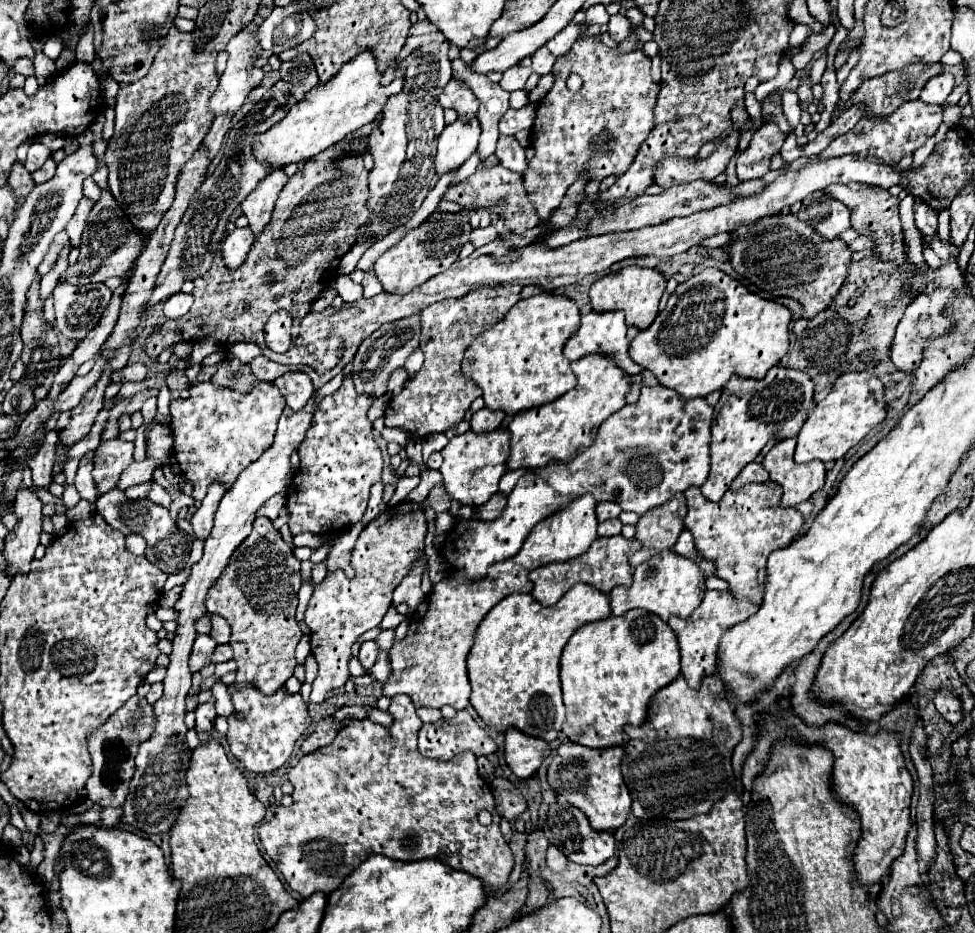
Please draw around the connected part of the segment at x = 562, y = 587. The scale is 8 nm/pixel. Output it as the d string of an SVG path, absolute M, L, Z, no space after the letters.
M622 535L600 537L592 543L592 547L582 557L576 557L576 559L570 559L570 561L564 561L564 563L550 563L546 567L536 569L530 575L530 579L534 583L532 597L536 601L540 601L542 605L554 605L576 583L588 583L602 593L610 593L616 585L630 587L632 585L632 567L628 563L628 559L630 559L632 553L636 553L640 549L642 549L642 543L636 541L636 539L626 539Z

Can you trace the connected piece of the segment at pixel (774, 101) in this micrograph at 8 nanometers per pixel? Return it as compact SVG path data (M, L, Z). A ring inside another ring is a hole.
M770 95L762 101L762 117L764 117L764 123L776 123L784 135L792 133L792 127L786 125L786 117L782 113L782 97L780 95Z

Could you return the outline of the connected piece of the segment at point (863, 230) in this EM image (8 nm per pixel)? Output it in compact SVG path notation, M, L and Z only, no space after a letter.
M862 183L830 185L826 189L826 193L830 193L836 201L842 201L844 205L848 205L850 215L852 215L852 221L850 221L852 229L856 229L860 235L866 235L874 241L872 251L882 261L890 261L896 265L906 263L904 233L902 233L902 225L900 225L900 217L898 217L898 197L892 197L886 189L878 189L878 187L870 187L870 185L862 185Z

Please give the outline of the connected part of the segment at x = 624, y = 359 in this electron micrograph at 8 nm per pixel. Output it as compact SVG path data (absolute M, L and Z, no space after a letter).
M610 311L610 313L588 313L588 315L582 315L582 325L578 329L578 333L564 345L564 355L566 359L570 361L578 361L590 353L600 353L600 355L608 355L614 365L618 365L624 373L628 375L638 375L642 369L630 361L628 357L628 327L624 323L624 313L618 313L618 311Z

